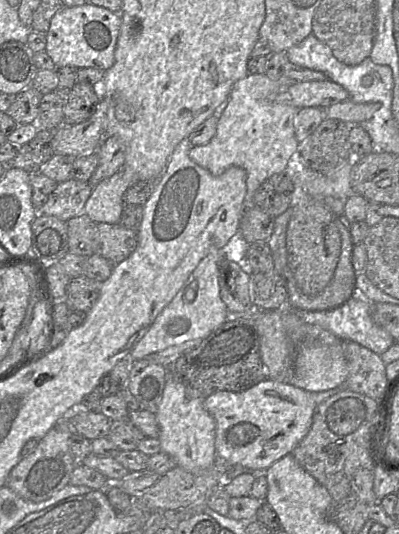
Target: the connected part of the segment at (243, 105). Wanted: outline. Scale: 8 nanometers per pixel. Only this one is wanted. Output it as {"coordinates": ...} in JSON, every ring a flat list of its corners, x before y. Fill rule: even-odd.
{"coordinates":[[250,73,236,81,227,101,217,114,218,123,213,138,206,145,193,146,189,151,189,157,214,176,222,174,232,166,243,168,247,174,245,207,250,206,255,191,266,179,294,168,300,147,295,137,295,117,298,109,284,102,277,102,277,95,287,83,275,82,266,74]]}

